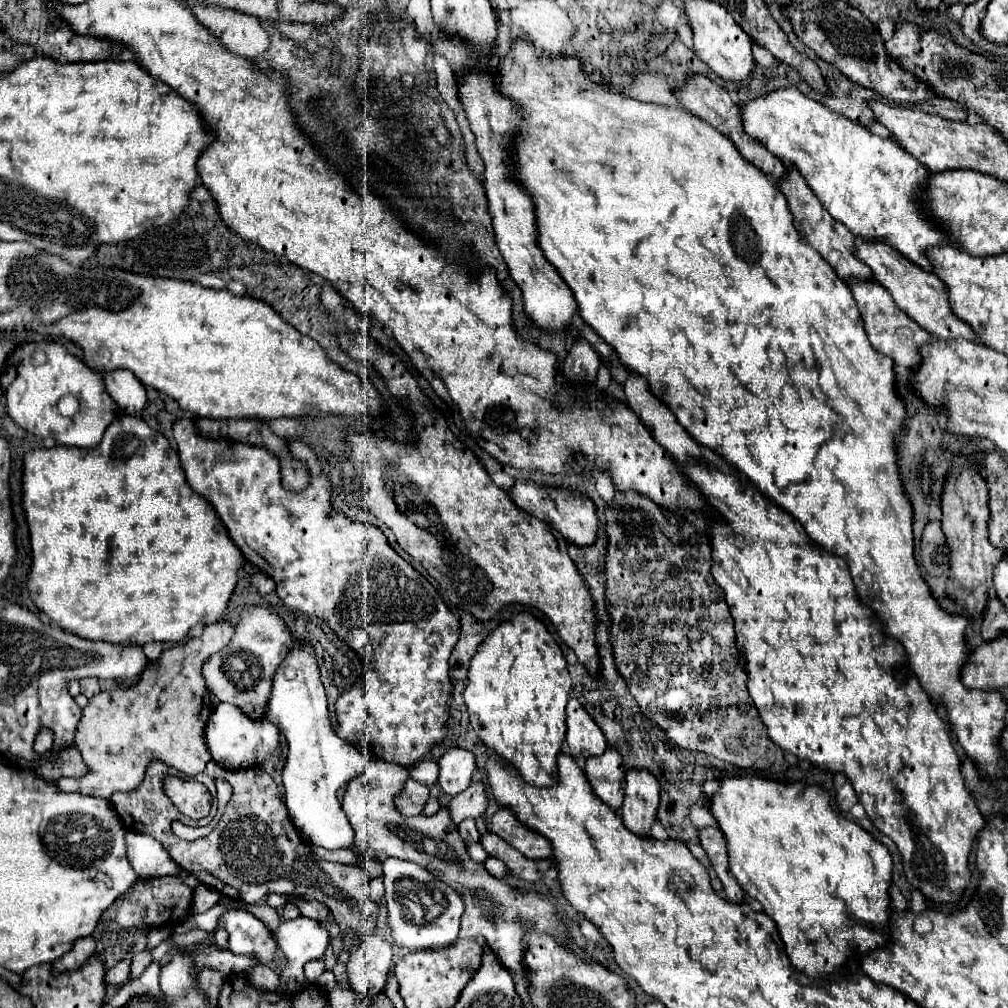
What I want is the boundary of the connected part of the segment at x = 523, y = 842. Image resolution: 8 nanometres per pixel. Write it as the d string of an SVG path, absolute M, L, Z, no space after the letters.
M501 808L487 820L489 832L503 838L507 844L511 844L515 850L519 850L529 860L545 860L551 856L551 844L545 840L545 836L525 828L525 824L519 824L519 820L513 816L509 808Z

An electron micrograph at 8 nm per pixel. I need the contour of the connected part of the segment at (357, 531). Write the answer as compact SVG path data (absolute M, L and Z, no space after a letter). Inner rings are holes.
M177 420L175 422L175 428L173 428L173 438L179 446L179 456L181 456L181 466L185 470L185 476L191 484L191 488L195 492L201 492L209 504L217 510L219 518L223 520L231 540L237 544L237 548L243 552L243 556L257 568L261 570L263 574L267 574L269 578L275 580L277 584L277 594L279 598L285 602L285 606L293 608L293 610L301 610L301 612L307 612L307 614L315 614L319 618L323 618L331 630L349 646L353 648L354 652L357 652L358 656L361 656L362 660L365 660L365 668L368 669L365 672L365 676L359 679L357 684L351 686L351 690L343 692L335 704L335 716L337 716L337 736L341 736L343 740L349 740L353 742L365 756L369 754L375 754L379 760L387 760L387 762L395 762L395 764L401 764L405 768L409 768L411 764L415 764L417 760L421 760L421 756L425 756L437 742L441 742L445 736L447 736L447 718L449 718L449 696L451 696L451 680L447 676L449 672L449 656L451 656L451 650L455 648L457 640L459 640L459 620L451 614L451 610L447 608L447 604L443 602L443 598L437 594L435 586L429 584L429 580L425 580L409 562L405 562L387 542L385 534L373 526L373 524L365 524L365 522L351 522L347 516L343 516L341 512L335 514L333 512L333 506L329 504L329 492L331 492L331 484L329 480L325 478L325 474L321 472L321 466L317 462L317 456L315 452L305 446L303 442L291 442L289 444L289 450L291 450L291 456L297 458L297 460L307 460L307 466L309 466L309 474L311 474L311 480L309 480L309 486L301 492L289 492L281 486L281 468L279 468L279 460L273 458L273 454L265 448L259 448L259 446L249 446L249 444L241 444L241 442L227 442L223 438L219 440L207 440L207 438L201 438L197 436L195 432L195 426L193 426L193 420Z

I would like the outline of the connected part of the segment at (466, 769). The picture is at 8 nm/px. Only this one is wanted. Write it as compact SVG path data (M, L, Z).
M451 748L439 760L437 784L443 794L455 796L469 788L475 770L475 756L463 748Z

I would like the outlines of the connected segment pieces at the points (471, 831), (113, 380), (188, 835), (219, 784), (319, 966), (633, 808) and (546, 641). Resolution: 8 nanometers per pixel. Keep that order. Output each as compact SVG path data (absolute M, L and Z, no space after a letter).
M468 818L459 826L458 831L465 844L475 844L480 841L480 835L474 819Z
M129 370L105 374L105 382L107 382L107 392L115 398L123 414L135 416L145 408L147 392L143 384Z
M173 822L171 826L173 826L175 836L185 838L185 840L197 840L199 836L205 836L207 834L207 826L205 828L191 828L191 826L185 826L181 822Z
M218 779L215 781L215 785L217 789L217 800L219 800L219 812L223 812L227 800L231 799L232 788L228 782L223 782L223 780Z
M313 960L305 964L305 976L309 978L309 982L317 982L317 978L325 972L325 964L323 960Z
M627 768L625 772L625 800L621 806L623 824L639 834L649 836L651 824L657 818L659 782L647 768Z
M519 612L519 614L515 614L511 620L501 622L501 624L477 646L477 650L475 650L475 654L473 654L471 662L469 662L467 680L469 680L469 684L467 684L467 688L465 688L465 704L467 704L469 720L471 720L471 726L473 726L473 730L477 732L477 736L485 742L485 746L487 746L493 754L497 754L501 760L511 762L515 768L519 768L521 776L523 776L529 784L533 784L533 786L537 786L537 788L553 786L555 780L557 780L557 756L559 756L559 752L561 752L561 742L563 742L563 736L565 736L565 704L567 704L567 700L569 700L571 678L569 678L569 672L567 672L565 656L563 656L561 648L557 646L555 638L547 632L545 624L543 624L539 618L535 618L533 614L529 614L529 612Z

